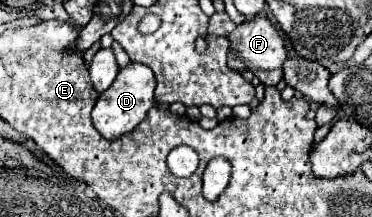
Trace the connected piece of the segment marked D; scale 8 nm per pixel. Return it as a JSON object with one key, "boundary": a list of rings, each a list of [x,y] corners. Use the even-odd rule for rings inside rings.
{"boundary":[[[130,62],[128,66],[120,68],[120,72],[118,72],[116,80],[112,82],[112,86],[98,96],[98,102],[92,110],[94,126],[108,140],[120,138],[128,130],[136,128],[146,118],[148,110],[154,106],[154,88],[156,88],[156,80],[154,80],[152,70],[146,64]]]}

